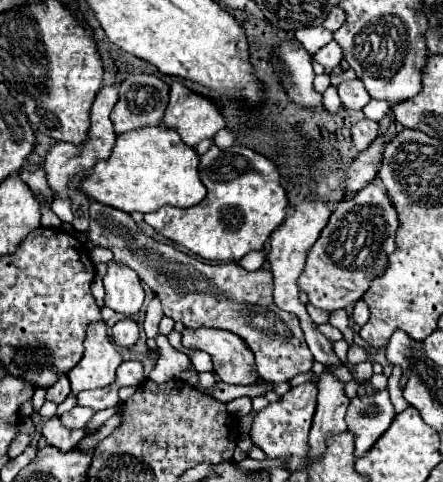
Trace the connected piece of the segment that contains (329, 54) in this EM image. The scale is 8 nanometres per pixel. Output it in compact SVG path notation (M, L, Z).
M331 41L331 43L327 43L325 47L321 47L313 57L315 57L315 61L317 61L319 65L323 65L325 69L333 69L333 67L337 67L339 61L343 59L343 53L341 53L341 47L339 47L335 41Z

